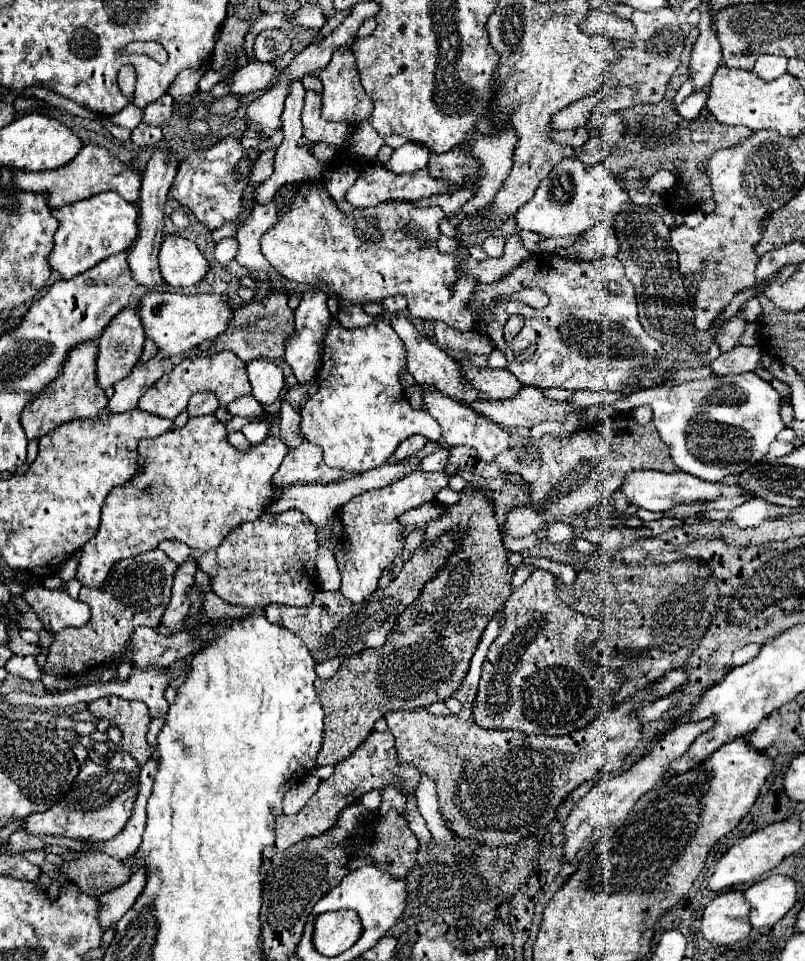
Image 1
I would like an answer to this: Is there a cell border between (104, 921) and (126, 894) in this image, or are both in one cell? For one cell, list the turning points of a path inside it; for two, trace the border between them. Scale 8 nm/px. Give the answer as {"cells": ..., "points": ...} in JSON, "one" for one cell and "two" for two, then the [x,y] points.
{"cells":"one","points":[[115,908]]}

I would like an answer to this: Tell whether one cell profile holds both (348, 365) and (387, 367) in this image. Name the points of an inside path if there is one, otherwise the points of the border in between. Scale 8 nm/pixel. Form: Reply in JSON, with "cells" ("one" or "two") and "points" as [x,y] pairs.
{"cells":"one","points":[[366,370]]}

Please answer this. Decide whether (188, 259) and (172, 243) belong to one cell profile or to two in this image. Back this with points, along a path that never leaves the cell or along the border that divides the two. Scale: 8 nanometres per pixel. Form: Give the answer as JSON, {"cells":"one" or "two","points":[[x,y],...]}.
{"cells":"one","points":[[176,259]]}

